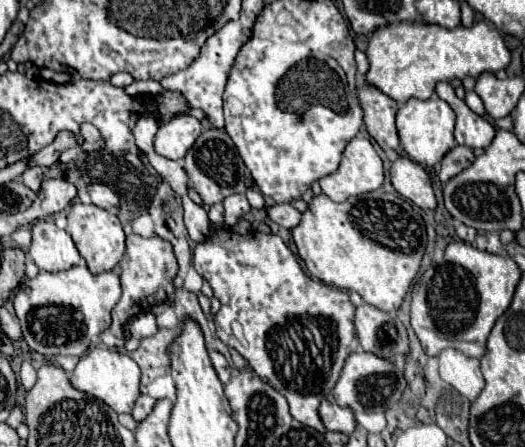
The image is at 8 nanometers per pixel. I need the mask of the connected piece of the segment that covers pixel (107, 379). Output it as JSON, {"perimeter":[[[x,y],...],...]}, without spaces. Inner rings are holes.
{"perimeter":[[[96,347],[78,361],[74,373],[70,375],[70,383],[80,391],[98,397],[116,413],[130,413],[136,399],[140,397],[140,367],[126,353]]]}

